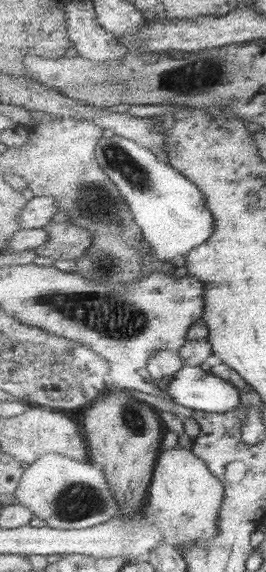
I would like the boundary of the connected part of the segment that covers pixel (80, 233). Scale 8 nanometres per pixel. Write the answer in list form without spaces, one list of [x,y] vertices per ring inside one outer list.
[[[71,221],[50,222],[45,225],[49,239],[35,253],[41,257],[56,259],[79,259],[93,245],[93,234]]]

